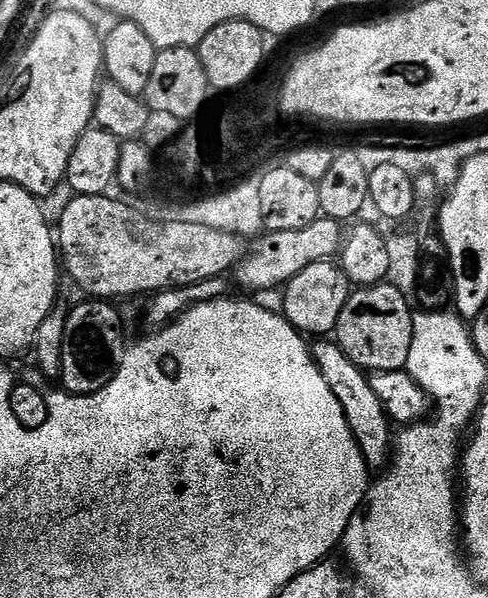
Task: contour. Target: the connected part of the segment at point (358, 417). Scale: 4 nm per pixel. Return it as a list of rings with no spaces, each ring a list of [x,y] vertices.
[[[318,339],[312,345],[311,351],[313,359],[321,368],[321,373],[327,378],[335,398],[339,398],[339,402],[343,406],[343,414],[351,426],[357,445],[365,455],[366,464],[373,470],[384,469],[391,456],[391,445],[395,440],[395,432],[391,427],[389,415],[385,413],[383,402],[379,400],[379,394],[375,394],[375,390],[371,390],[368,375],[355,362],[351,362],[351,358],[347,358],[347,354],[343,354],[341,347],[332,339]]]

